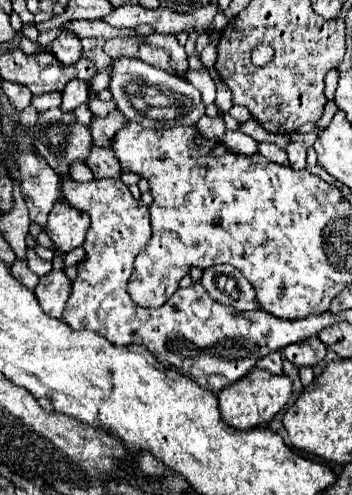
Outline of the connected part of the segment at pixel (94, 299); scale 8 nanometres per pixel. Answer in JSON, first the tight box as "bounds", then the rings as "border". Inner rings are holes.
{"bounds":[61,180,333,394],"border":[[[63,180],[61,198],[91,216],[83,244],[87,254],[77,264],[79,276],[73,282],[73,292],[63,312],[65,322],[73,330],[93,330],[117,346],[145,346],[165,368],[173,368],[201,388],[217,394],[253,370],[257,360],[269,352],[317,336],[321,328],[333,324],[333,314],[329,312],[289,322],[273,318],[265,310],[253,310],[249,320],[235,308],[217,304],[201,284],[179,288],[161,308],[141,308],[129,296],[127,284],[135,258],[151,238],[149,208],[135,200],[119,180],[93,180],[89,184]]]}

